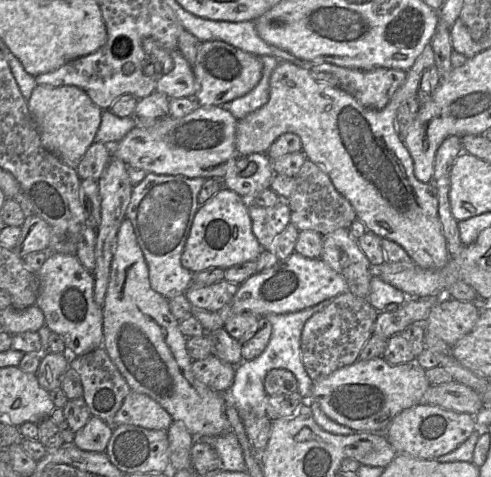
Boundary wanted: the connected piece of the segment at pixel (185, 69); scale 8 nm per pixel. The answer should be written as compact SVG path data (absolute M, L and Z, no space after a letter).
M178 50L171 51L171 56L174 67L160 76L155 91L165 94L169 99L194 98L196 81L192 67Z

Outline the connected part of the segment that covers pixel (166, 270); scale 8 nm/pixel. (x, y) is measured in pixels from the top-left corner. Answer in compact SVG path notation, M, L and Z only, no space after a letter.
M148 173L132 189L126 218L133 225L137 243L148 265L151 288L167 300L185 294L192 284L193 272L184 268L180 260L194 216L200 206L198 195L206 180Z

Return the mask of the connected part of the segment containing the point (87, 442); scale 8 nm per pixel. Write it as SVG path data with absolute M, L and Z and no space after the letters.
M91 416L87 424L75 433L73 444L84 451L105 452L113 428L113 425L109 425L99 417Z

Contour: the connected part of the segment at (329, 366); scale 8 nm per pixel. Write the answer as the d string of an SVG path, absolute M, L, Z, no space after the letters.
M346 291L306 321L301 335L301 357L307 375L313 382L322 380L359 359L363 346L373 335L378 313L367 299Z

